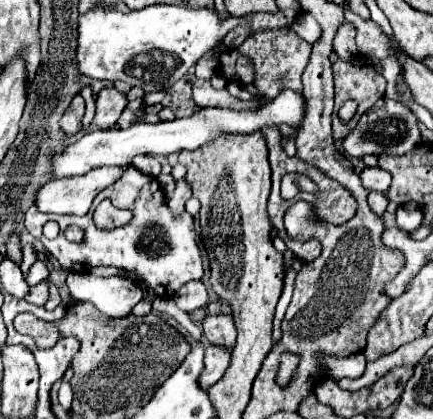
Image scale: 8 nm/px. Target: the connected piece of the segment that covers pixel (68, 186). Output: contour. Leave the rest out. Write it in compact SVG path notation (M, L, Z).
M99 167L81 177L49 181L37 191L35 205L41 213L87 215L95 195L115 183L121 173L123 167Z

